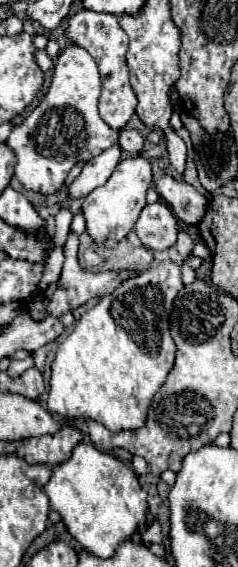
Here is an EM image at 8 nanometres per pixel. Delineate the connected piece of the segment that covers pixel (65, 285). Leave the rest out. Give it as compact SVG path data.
M69 233L67 245L65 245L65 265L63 265L63 273L59 279L59 285L55 289L55 293L47 299L47 313L49 315L57 315L61 317L67 311L75 311L79 305L87 303L91 297L103 297L107 293L113 293L115 287L119 287L127 277L131 277L131 273L115 273L115 271L99 271L99 273L87 273L79 267L78 263L79 236L75 233Z

